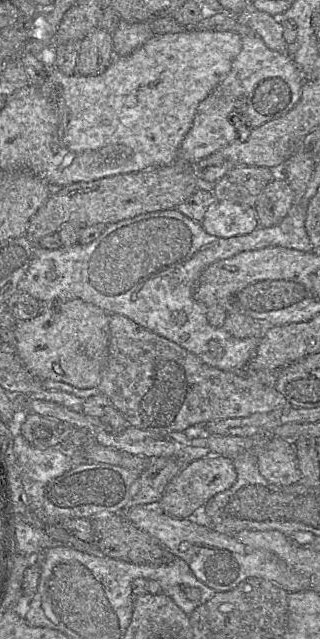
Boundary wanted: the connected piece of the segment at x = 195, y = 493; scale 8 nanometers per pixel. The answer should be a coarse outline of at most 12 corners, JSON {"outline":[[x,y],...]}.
{"outline":[[213,455],[185,465],[168,483],[158,507],[194,518],[228,490],[232,458]]}

